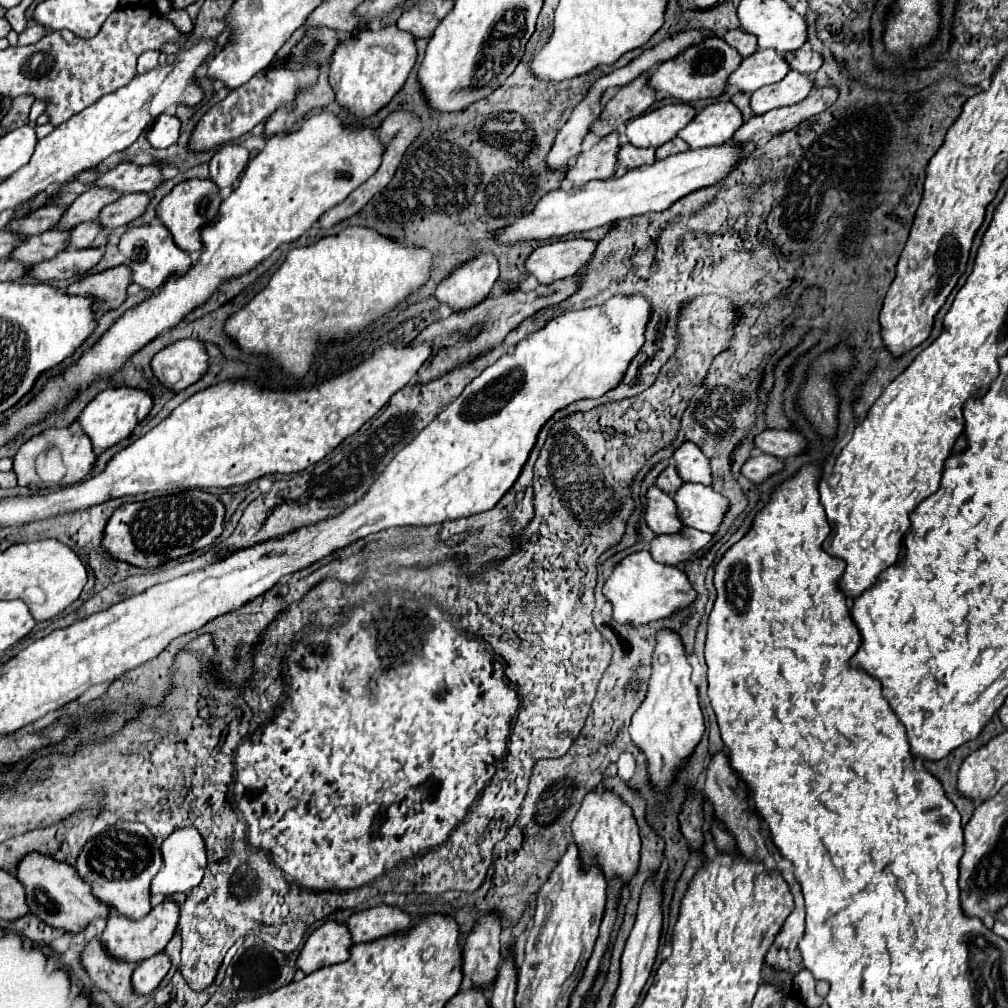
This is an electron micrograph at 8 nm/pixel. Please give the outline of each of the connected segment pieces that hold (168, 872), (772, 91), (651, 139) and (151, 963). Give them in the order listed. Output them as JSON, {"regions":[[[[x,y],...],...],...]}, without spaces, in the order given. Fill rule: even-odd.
{"regions":[[[[184,827],[184,829],[174,831],[168,839],[164,839],[164,843],[160,845],[160,851],[162,851],[164,865],[158,871],[158,875],[152,879],[152,897],[156,897],[156,895],[168,897],[174,893],[188,893],[196,885],[200,885],[204,867],[206,867],[206,847],[204,847],[202,835],[196,829]]],[[[790,71],[780,83],[766,85],[754,91],[750,97],[750,107],[754,115],[762,115],[770,109],[794,105],[794,103],[800,103],[810,93],[812,87],[814,87],[812,77]]],[[[688,103],[664,105],[652,113],[644,113],[626,125],[628,141],[636,147],[660,147],[662,143],[676,137],[676,133],[686,127],[696,115],[694,107]]],[[[158,953],[150,959],[140,961],[132,975],[132,991],[136,995],[152,993],[160,985],[160,981],[166,977],[168,969],[170,969],[170,959],[164,953]]]]}

